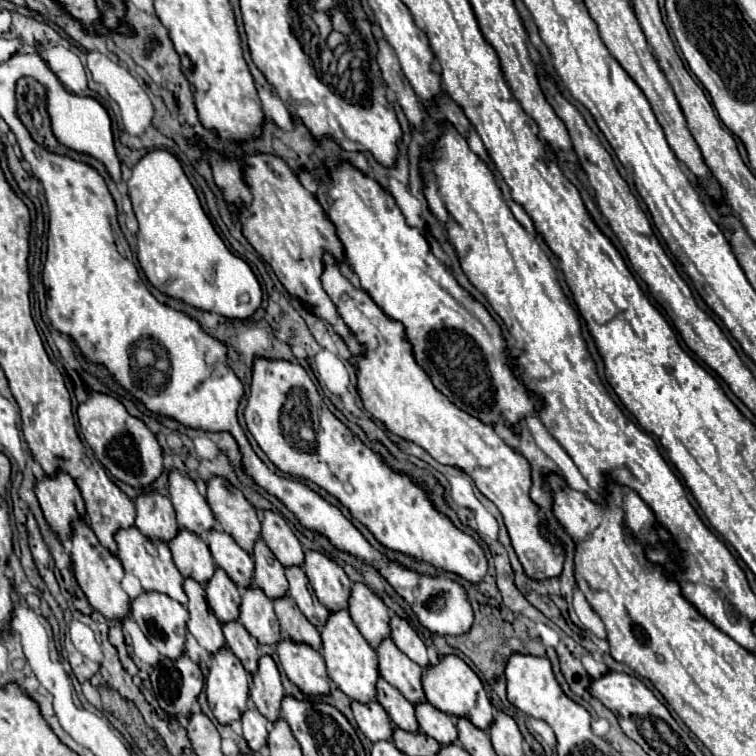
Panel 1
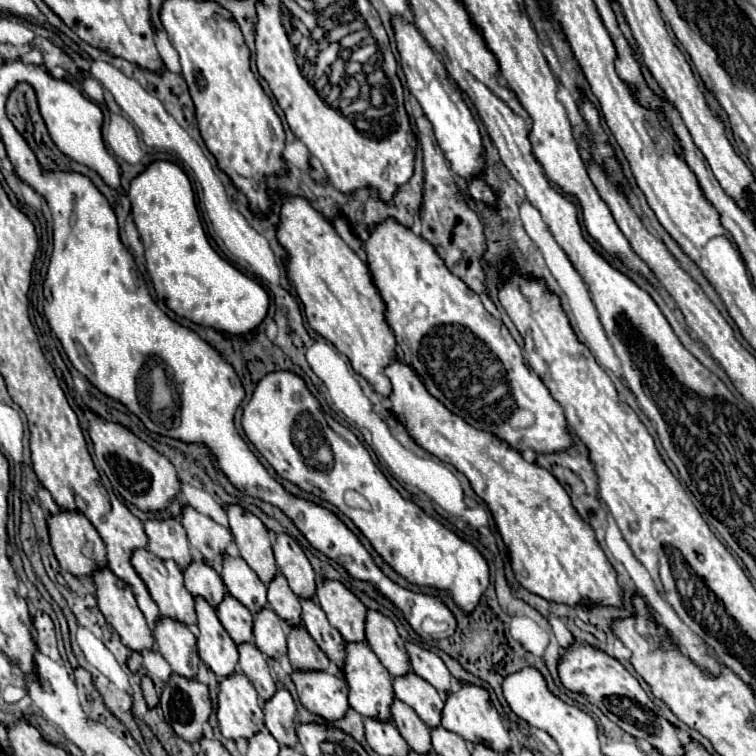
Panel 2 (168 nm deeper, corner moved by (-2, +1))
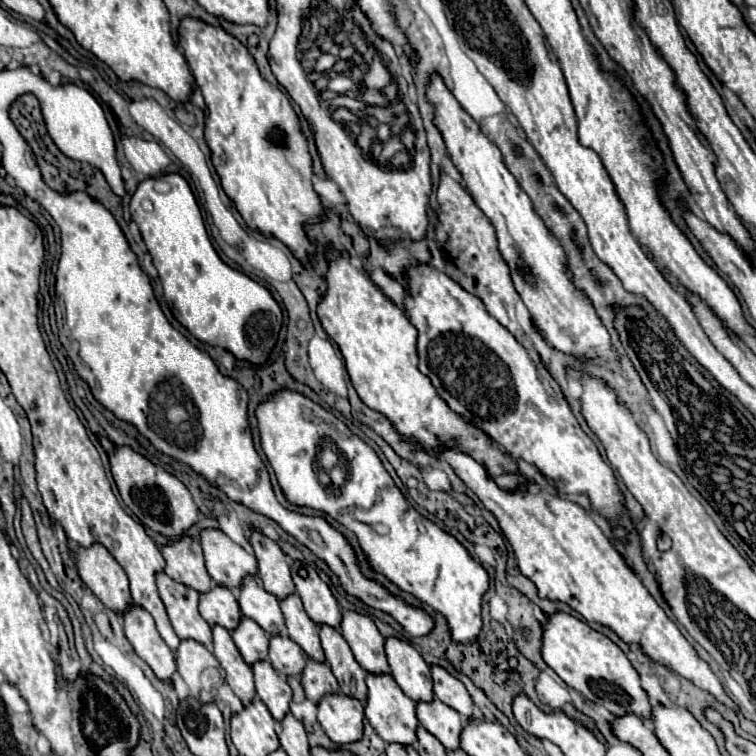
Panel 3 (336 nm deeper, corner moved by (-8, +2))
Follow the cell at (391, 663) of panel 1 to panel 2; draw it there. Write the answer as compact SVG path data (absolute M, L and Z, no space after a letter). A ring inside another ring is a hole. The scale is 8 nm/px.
M408 671L406 675L392 677L392 687L396 697L410 705L428 727L436 727L440 723L444 699L426 679L422 679L414 671Z

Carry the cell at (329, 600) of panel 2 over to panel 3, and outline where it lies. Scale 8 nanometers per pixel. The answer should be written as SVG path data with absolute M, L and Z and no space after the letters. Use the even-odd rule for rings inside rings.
M344 612L340 632L350 644L356 662L370 674L390 674L388 658L384 652L386 638L378 632L376 624L356 612Z

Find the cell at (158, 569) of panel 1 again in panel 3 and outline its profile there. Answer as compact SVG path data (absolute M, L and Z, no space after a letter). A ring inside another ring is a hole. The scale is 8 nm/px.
M164 572L158 574L158 592L168 610L174 632L180 640L196 640L206 648L212 648L212 628L206 626L204 618L198 612L198 592L188 586L178 586Z

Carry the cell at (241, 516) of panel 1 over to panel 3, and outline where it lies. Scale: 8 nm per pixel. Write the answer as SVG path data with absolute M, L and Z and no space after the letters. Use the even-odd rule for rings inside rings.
M258 530L252 532L250 544L258 558L258 576L264 584L264 590L276 596L278 600L284 600L294 594L296 586L290 576L290 564L280 546Z

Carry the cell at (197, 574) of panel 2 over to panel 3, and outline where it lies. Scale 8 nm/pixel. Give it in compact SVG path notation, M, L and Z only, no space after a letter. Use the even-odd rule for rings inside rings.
M214 586L210 594L200 596L200 614L210 626L222 626L228 632L236 630L242 618L234 594L222 586Z

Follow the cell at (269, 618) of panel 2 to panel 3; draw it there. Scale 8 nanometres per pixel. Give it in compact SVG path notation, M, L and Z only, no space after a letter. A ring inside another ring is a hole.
M288 636L270 638L270 664L276 672L284 676L300 676L306 666L306 656L302 648Z

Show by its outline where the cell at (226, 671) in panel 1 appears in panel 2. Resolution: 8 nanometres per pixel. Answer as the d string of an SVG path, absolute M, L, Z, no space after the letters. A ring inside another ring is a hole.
M232 673L228 677L224 677L218 685L218 709L216 709L216 717L220 723L220 731L224 737L228 739L250 739L256 731L264 729L264 713L258 705L258 695L256 689L252 687L250 679L244 673Z

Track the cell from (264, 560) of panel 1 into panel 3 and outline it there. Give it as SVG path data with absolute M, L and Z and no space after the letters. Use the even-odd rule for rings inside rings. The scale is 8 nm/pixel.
M292 594L290 598L286 598L286 602L280 602L280 608L286 620L288 636L306 652L306 656L310 656L316 662L324 662L324 650L320 646L318 626L310 622L310 616L306 614L298 594Z

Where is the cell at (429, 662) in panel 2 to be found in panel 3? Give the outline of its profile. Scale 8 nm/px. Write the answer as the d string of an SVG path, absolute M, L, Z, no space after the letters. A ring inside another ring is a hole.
M432 666L432 678L434 678L434 694L440 702L454 708L464 720L474 718L474 702L458 678L450 676L440 666Z

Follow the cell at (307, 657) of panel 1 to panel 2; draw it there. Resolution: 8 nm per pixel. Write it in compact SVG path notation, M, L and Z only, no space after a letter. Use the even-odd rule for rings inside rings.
M296 669L290 677L296 685L298 699L306 709L324 717L326 721L344 717L348 709L348 689L344 687L344 679L340 675Z

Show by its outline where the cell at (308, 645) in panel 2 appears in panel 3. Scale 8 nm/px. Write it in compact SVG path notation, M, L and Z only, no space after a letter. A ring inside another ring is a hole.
M308 658L308 664L306 664L306 670L302 672L300 676L302 680L302 686L304 686L304 692L306 692L306 698L318 706L318 702L328 696L328 694L338 694L340 688L338 688L338 682L330 670L328 664L320 664L320 662L314 662Z

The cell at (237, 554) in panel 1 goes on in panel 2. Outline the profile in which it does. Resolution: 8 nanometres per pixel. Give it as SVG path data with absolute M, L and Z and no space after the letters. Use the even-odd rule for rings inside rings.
M222 555L222 581L226 585L226 591L236 597L244 607L250 609L250 613L260 611L268 605L266 599L266 585L260 581L260 577L248 567L248 563L236 555Z

